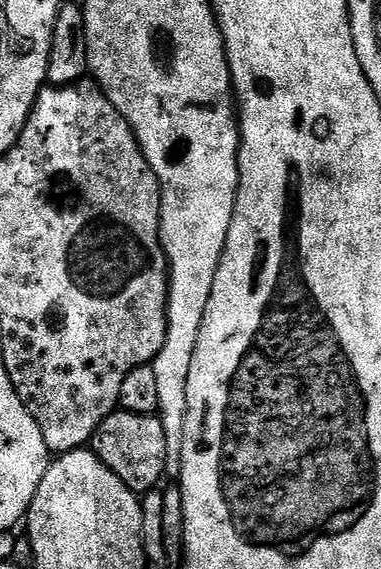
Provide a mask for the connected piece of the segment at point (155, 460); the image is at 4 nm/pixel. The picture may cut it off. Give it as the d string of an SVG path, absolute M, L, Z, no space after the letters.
M116 410L97 426L91 436L90 451L103 463L129 490L136 494L154 492L160 487L159 480L164 479L166 462L165 427L159 421L158 415L133 414Z

